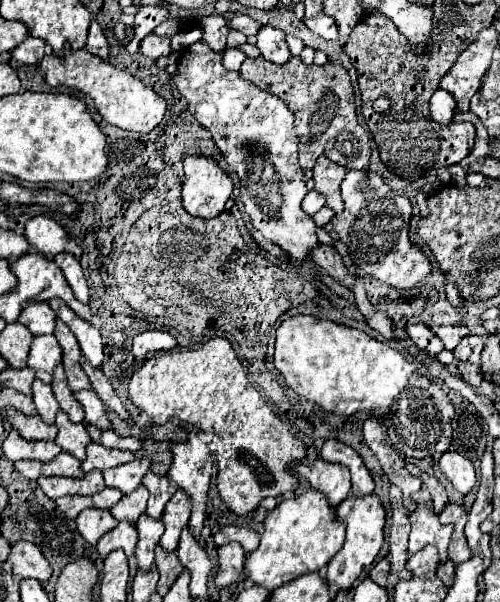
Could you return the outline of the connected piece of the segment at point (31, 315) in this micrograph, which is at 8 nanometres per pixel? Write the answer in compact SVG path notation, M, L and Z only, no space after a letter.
M28 303L28 307L20 315L20 323L26 325L32 335L52 335L52 327L56 327L56 313L48 303Z

